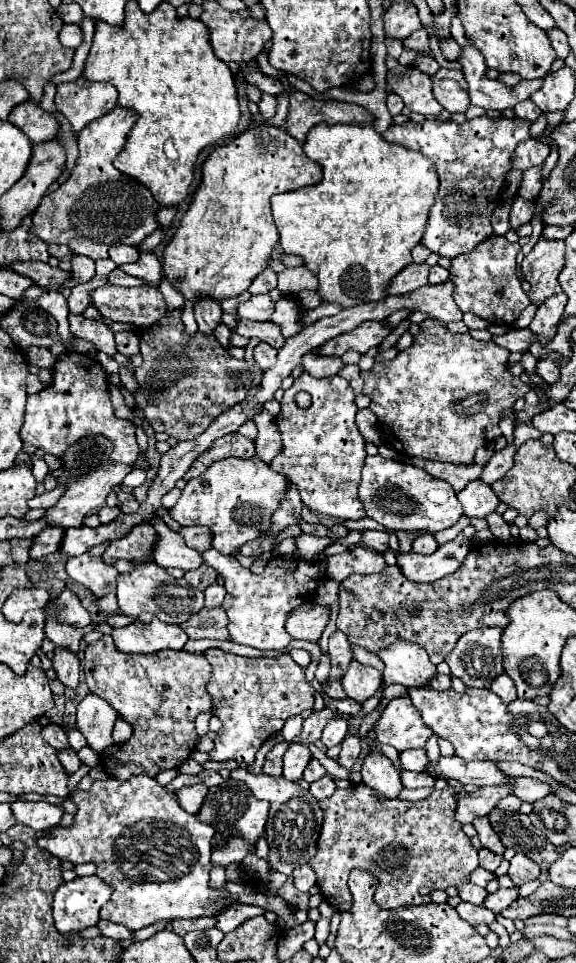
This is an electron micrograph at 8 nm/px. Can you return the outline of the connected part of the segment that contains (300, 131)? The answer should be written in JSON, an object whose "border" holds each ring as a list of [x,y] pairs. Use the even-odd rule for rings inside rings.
{"border":[[[294,90],[290,94],[290,112],[286,116],[286,132],[290,136],[306,138],[308,130],[318,124],[350,124],[350,122],[372,122],[372,116],[356,104],[346,104],[338,100],[314,98],[310,94]]]}

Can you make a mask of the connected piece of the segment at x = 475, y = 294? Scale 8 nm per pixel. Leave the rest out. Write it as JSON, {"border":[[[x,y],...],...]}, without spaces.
{"border":[[[490,236],[476,250],[452,258],[450,278],[454,282],[454,302],[462,312],[472,312],[490,324],[512,326],[520,312],[530,304],[528,294],[522,290],[518,278],[516,256],[522,250],[520,244],[510,244],[504,236]]]}

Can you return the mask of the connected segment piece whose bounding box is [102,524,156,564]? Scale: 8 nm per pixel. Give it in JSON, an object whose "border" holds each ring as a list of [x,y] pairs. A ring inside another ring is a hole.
{"border":[[[150,524],[144,526],[136,526],[136,530],[132,530],[132,534],[128,534],[128,538],[120,538],[120,542],[112,542],[106,552],[104,552],[104,562],[114,564],[114,560],[124,558],[130,562],[142,562],[148,558],[148,554],[152,552],[154,546],[154,530]]]}

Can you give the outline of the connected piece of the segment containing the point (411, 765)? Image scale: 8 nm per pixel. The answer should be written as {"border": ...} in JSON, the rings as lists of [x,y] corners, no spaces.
{"border":[[[406,750],[406,752],[400,754],[400,766],[402,766],[402,770],[422,772],[426,764],[428,764],[428,758],[426,758],[424,750]]]}

